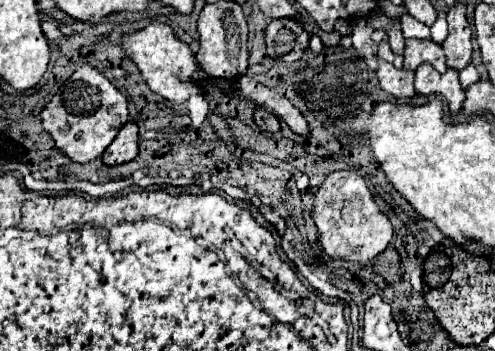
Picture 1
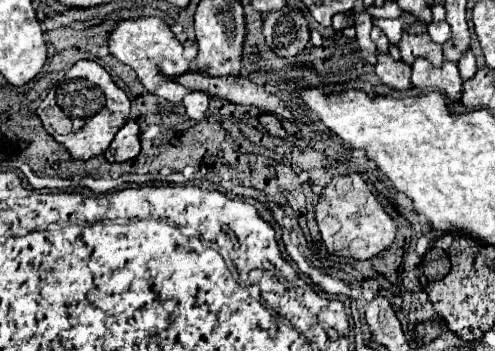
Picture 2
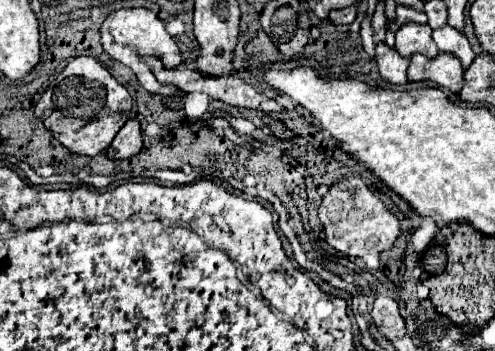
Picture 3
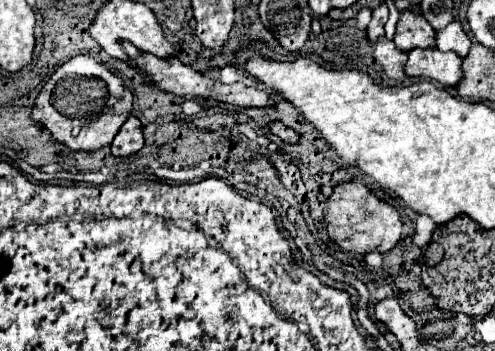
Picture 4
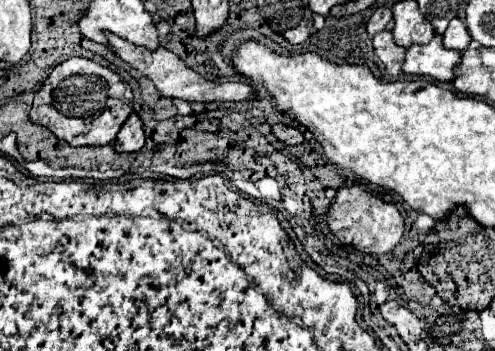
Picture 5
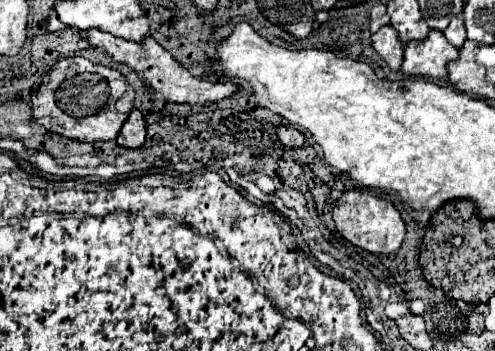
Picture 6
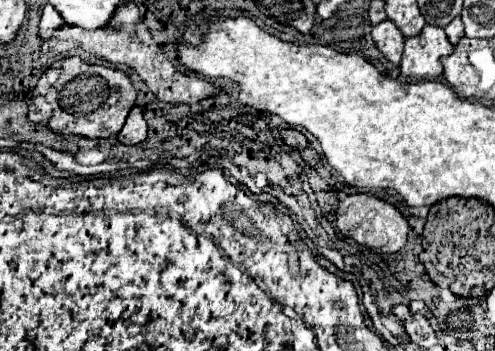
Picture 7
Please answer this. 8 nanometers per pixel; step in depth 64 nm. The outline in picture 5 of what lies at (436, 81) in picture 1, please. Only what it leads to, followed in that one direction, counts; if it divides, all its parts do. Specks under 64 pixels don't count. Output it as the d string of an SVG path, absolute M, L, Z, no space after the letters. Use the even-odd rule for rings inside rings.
M434 34L430 44L412 44L406 50L406 60L402 72L416 76L432 76L440 82L454 78L452 68L460 64L460 52L444 48L442 36Z

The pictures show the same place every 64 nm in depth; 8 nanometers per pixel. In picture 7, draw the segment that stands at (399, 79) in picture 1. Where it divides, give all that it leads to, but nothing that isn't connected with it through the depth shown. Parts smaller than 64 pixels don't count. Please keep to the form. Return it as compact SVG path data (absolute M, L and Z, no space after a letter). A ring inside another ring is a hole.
M384 20L384 22L376 24L372 28L372 38L374 38L376 46L380 48L380 52L390 62L400 64L400 56L402 56L402 48L404 48L404 36L392 20Z

